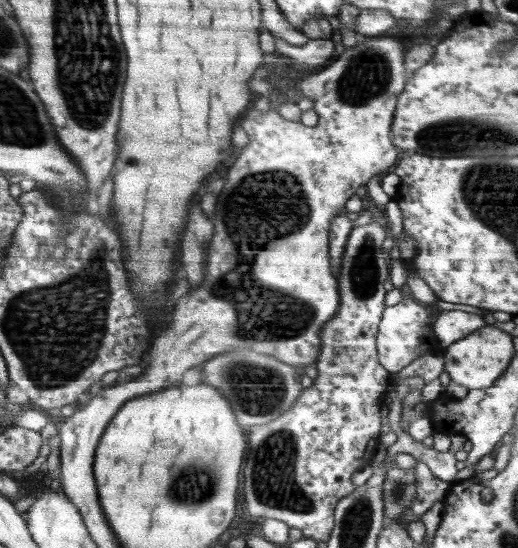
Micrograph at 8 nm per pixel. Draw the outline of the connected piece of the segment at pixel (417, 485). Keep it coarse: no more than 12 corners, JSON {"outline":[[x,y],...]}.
{"outline":[[417,460],[415,497],[409,513],[425,514],[443,500],[451,483],[437,478]]}

